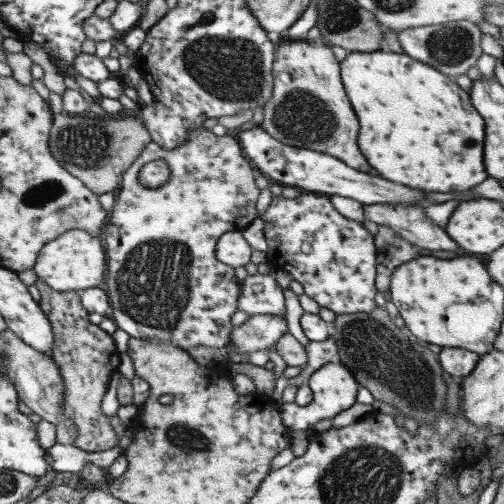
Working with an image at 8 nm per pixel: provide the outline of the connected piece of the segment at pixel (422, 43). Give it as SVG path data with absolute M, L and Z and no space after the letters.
M452 20L442 24L438 23L402 30L398 34L398 42L404 54L429 64L454 79L459 74L466 75L466 71L471 66L476 65L479 56L483 54L481 35L481 30L476 24L467 20Z

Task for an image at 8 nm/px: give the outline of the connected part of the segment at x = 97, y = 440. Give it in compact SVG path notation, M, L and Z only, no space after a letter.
M36 279L35 285L41 296L40 308L47 314L54 333L50 357L58 365L63 380L62 408L77 428L78 436L73 445L86 452L110 450L117 446L120 438L110 425L110 417L101 412L101 402L113 373L120 366L121 353L112 335L88 319L89 312L81 303L80 292L54 290L42 279Z

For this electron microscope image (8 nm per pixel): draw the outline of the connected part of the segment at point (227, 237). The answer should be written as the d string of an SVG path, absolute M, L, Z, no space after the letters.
M238 230L222 234L215 249L216 258L234 268L245 267L250 262L251 254L250 244Z

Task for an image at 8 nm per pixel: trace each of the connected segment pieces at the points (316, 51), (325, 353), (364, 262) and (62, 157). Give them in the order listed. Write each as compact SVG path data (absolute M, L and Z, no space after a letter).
M284 39L275 50L272 76L273 91L264 104L264 121L260 125L272 138L296 148L322 151L360 172L370 170L356 144L358 118L344 92L340 64L331 46Z
M329 336L322 342L310 341L306 345L305 351L307 352L307 365L302 368L297 376L289 380L289 382L297 384L298 387L306 385L314 371L324 366L327 362L341 362L334 337Z
M303 192L294 199L271 198L265 212L258 215L264 221L269 264L289 271L312 300L336 315L374 311L377 254L373 235L363 223L338 213L328 195Z
M94 115L53 116L49 134L49 149L57 161L76 178L79 178L94 194L116 193L122 176L142 154L147 144L153 142L142 117Z

